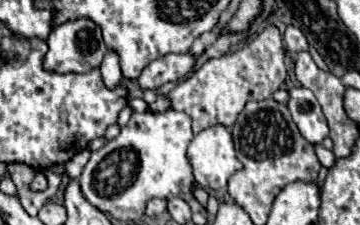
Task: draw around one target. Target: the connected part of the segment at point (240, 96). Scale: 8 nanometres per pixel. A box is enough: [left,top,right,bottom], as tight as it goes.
[171,26,287,132]

